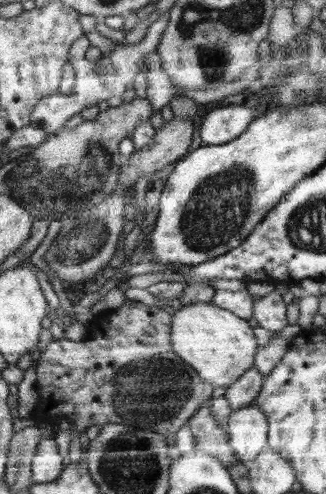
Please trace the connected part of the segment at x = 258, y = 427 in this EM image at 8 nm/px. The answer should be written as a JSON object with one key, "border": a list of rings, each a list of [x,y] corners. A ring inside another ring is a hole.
{"border":[[[254,403],[236,410],[229,417],[229,445],[242,462],[250,463],[268,443],[268,422]]]}

